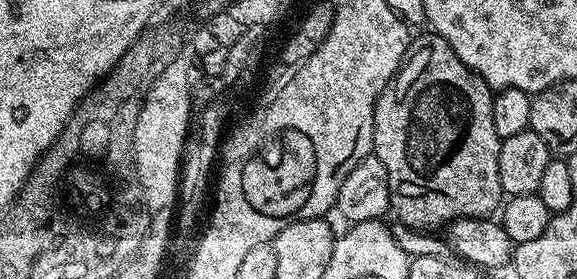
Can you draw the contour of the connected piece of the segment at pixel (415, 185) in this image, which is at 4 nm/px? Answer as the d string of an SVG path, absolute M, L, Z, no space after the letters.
M438 36L432 37L432 42L427 42L424 46L416 45L408 53L404 63L399 67L398 74L395 75L390 87L384 90L383 95L375 105L375 115L373 116L373 154L385 164L385 172L389 176L389 184L393 195L393 214L396 214L398 221L412 229L426 231L427 226L434 222L439 222L442 218L454 220L457 218L482 218L491 216L500 209L501 201L504 197L501 188L501 176L499 175L499 144L501 139L497 136L497 128L493 128L493 104L495 103L493 91L487 85L487 81L480 78L470 68L463 63L453 52L453 48L445 39Z

